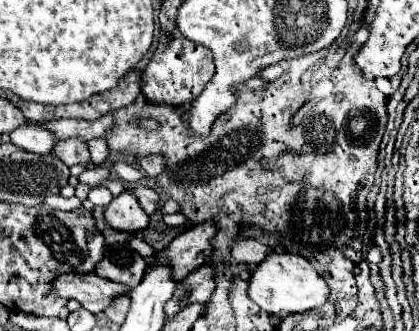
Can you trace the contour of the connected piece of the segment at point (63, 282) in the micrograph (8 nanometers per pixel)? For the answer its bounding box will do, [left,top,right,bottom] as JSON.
[53,272,129,314]

